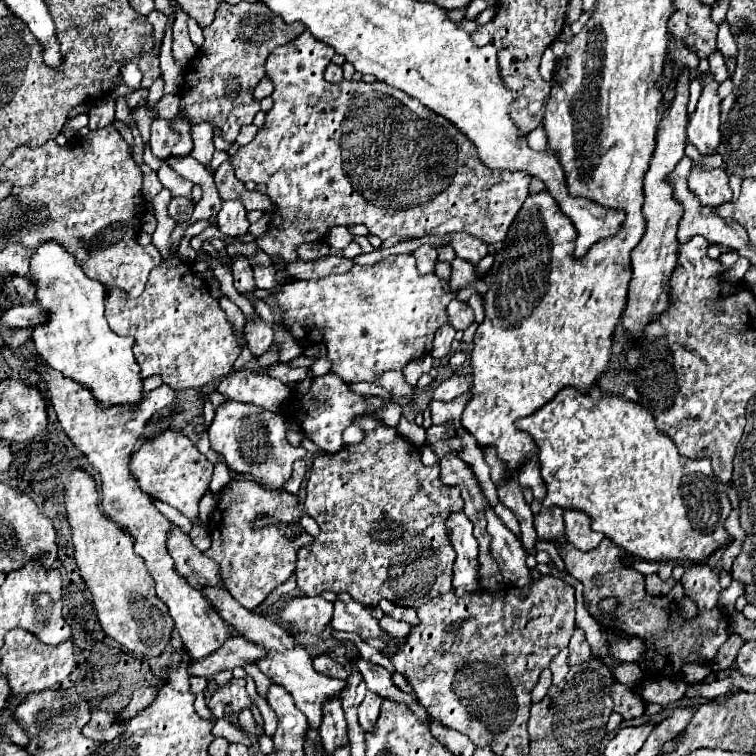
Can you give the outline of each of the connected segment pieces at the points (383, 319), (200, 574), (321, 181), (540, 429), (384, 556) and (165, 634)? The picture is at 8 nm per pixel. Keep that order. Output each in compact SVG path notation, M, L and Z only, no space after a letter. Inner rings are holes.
M389 255L375 265L355 265L349 273L327 275L321 279L293 279L279 289L269 291L277 301L283 315L283 327L303 343L319 343L327 347L327 357L331 361L331 371L347 383L373 381L375 375L385 371L399 371L409 361L419 359L433 349L435 331L447 323L447 305L455 297L449 291L449 283L439 279L435 273L419 275L415 269L415 259L411 255Z
M171 523L169 537L167 537L169 555L175 559L177 571L193 585L221 585L217 563L203 555L189 539L189 535L175 523Z
M303 31L297 39L273 49L273 53L267 57L265 61L265 73L269 77L269 81L273 83L273 109L265 115L265 123L263 127L257 131L255 139L245 145L239 147L235 155L227 155L225 151L215 151L213 153L213 161L207 165L207 169L213 173L223 161L229 161L235 169L235 175L239 181L247 183L247 181L255 181L255 183L263 183L267 185L267 195L271 197L271 201L277 205L277 209L273 211L271 217L271 225L269 229L257 237L257 245L259 249L263 249L267 255L279 255L285 263L297 261L297 253L295 247L301 243L315 243L315 241L323 241L325 233L335 227L335 225L353 225L353 223L361 223L369 229L369 233L377 235L381 241L399 235L399 237L411 237L411 239L421 239L421 237L445 237L451 233L469 233L473 237L479 237L483 243L493 245L505 239L505 233L511 225L511 221L515 219L517 211L521 209L521 203L525 201L527 193L529 193L529 173L521 173L521 171L491 171L479 157L477 151L473 149L471 141L445 117L441 117L439 113L433 113L431 109L425 109L417 99L407 97L403 91L393 89L389 85L385 85L383 81L375 81L375 83L357 83L357 81L341 81L337 85L327 83L323 79L323 71L329 65L331 57L335 55L333 47L317 41L315 37L311 37L309 31ZM347 119L347 141L343 141L343 123Z
M565 387L561 389L549 403L545 403L541 409L537 409L535 413L531 413L529 417L523 417L523 419L517 419L515 421L517 429L529 433L535 441L535 445L539 447L539 463L541 463L541 475L543 475L543 481L547 485L547 495L543 499L543 505L545 507L551 507L551 505L557 505L561 509L579 509L579 511L585 511L591 519L593 519L593 529L607 535L613 543L617 543L619 547L623 547L629 555L635 555L639 559L649 559L649 561L675 561L675 563L685 563L685 561L701 561L701 559L707 559L717 547L729 543L729 535L723 527L731 507L729 507L729 497L727 497L727 509L725 507L725 493L727 493L727 485L723 483L721 487L721 481L715 477L713 469L711 469L711 461L709 457L703 457L703 459L685 459L679 455L675 443L659 433L655 429L655 419L651 417L649 411L645 411L643 407L639 407L639 403L635 401L629 401L621 395L603 395L599 397L597 401L587 395L587 393L581 393L573 387Z
M361 417L361 421L353 423L363 429L363 441L343 445L337 453L323 453L315 457L311 467L303 507L305 513L319 523L321 533L313 545L297 553L295 575L299 589L305 595L345 591L367 607L377 607L379 599L389 599L399 605L419 605L435 595L447 593L453 583L455 551L447 537L445 519L449 511L463 507L459 489L443 485L439 467L425 467L419 447L403 439L395 429L385 429L377 417Z
M71 469L63 497L67 521L73 529L73 557L87 589L93 595L93 605L103 631L137 655L161 655L169 643L173 619L167 615L165 605L155 595L155 585L145 569L145 563L133 551L133 537L101 513L95 479L85 469Z

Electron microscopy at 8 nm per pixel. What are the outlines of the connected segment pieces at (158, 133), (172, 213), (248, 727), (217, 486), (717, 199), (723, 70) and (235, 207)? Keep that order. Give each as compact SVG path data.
M153 119L151 123L151 151L157 159L167 159L171 155L173 145L181 139L177 133L173 133L173 121L169 119Z
M173 197L169 203L169 217L177 223L189 221L193 213L193 201L187 197Z
M243 709L241 715L239 715L239 727L247 733L247 735L253 735L255 733L255 719L251 715L249 709Z
M225 462L216 464L210 484L210 490L212 493L218 494L229 481L231 481L231 477L227 464Z
M693 167L689 173L689 189L707 207L715 207L723 201L729 201L733 195L725 169L707 171L701 167Z
M719 51L709 57L709 71L707 71L707 75L711 75L717 83L721 83L721 81L725 81L729 77L725 61L723 61L723 55Z
M229 199L223 201L221 211L217 213L219 221L219 229L229 235L229 237L237 237L237 235L245 235L249 229L249 221L247 221L247 211L241 203L241 199Z

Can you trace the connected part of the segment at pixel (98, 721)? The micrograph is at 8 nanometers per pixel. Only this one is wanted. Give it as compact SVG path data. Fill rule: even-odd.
M92 711L90 721L82 729L86 737L95 741L109 741L123 732L123 727L117 721L117 712Z

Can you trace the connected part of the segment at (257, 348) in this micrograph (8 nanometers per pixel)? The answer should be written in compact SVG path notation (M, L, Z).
M265 321L249 323L245 327L245 339L247 347L253 351L253 355L261 355L261 351L267 351L273 343L273 331Z

